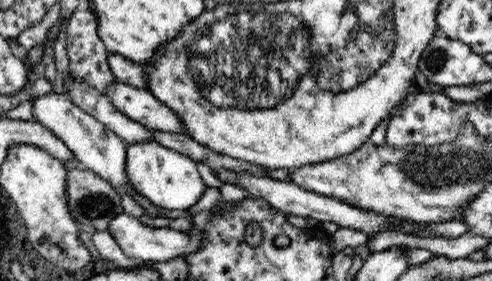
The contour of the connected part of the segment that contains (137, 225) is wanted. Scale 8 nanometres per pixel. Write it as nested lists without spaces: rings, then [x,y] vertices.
[[[125,212],[114,217],[106,230],[111,233],[113,239],[127,257],[135,257],[135,259],[141,259],[144,262],[167,261],[175,259],[181,254],[195,253],[202,242],[201,231],[196,236],[189,236],[188,232],[177,231],[172,228],[151,228]]]

